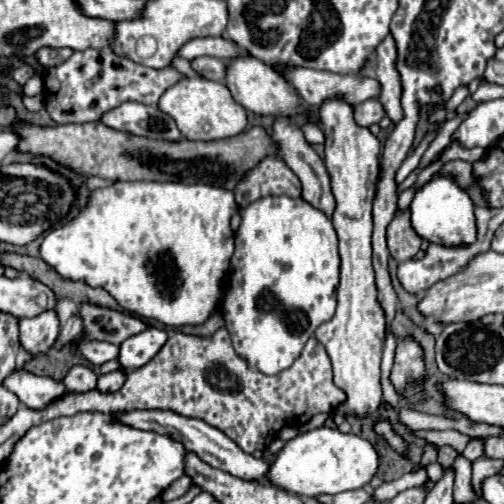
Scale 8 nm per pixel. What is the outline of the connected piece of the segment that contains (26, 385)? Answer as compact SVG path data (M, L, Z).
M16 368L4 380L4 386L12 390L28 408L44 408L46 404L50 404L50 400L54 400L54 396L62 396L62 392L66 392L62 382L36 376L26 368Z

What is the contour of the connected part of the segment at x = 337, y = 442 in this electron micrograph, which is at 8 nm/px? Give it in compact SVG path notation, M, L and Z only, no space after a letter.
M318 428L286 442L284 450L270 464L268 478L282 490L298 496L338 494L358 490L370 484L380 466L380 456L372 442L352 432L344 434L338 428Z

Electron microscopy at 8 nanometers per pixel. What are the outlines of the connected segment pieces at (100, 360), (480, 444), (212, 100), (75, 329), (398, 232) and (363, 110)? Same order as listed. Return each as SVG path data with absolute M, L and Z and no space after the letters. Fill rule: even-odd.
M82 338L76 342L76 350L94 366L102 366L108 360L118 358L118 346L110 342L100 342L100 340L90 340Z
M472 438L466 446L466 450L462 452L466 458L480 458L484 454L484 438Z
M182 78L160 98L160 110L174 118L182 136L188 140L218 140L244 132L248 124L246 110L232 98L226 84L206 78Z
M74 314L66 324L62 324L62 330L60 330L60 336L58 336L56 348L62 348L62 346L74 342L78 336L82 336L82 332L84 332L82 316L80 316L80 314Z
M408 210L396 212L394 220L388 224L386 240L388 240L390 256L396 262L404 262L404 260L410 260L416 256L416 252L420 250L420 236L410 226Z
M370 98L370 100L356 106L356 120L362 126L378 124L384 116L386 116L386 110L378 98Z

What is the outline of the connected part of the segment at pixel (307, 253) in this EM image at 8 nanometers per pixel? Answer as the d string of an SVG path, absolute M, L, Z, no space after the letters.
M266 196L240 210L242 224L236 232L236 250L230 264L230 286L220 288L222 316L234 340L236 352L264 374L278 374L292 366L316 328L336 312L336 288L340 272L338 236L330 218L304 198Z

